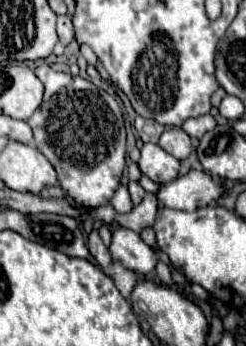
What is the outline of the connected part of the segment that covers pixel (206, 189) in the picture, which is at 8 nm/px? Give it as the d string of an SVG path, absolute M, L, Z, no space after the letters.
M188 171L182 177L176 177L170 183L162 183L156 191L158 203L170 209L194 211L198 207L206 207L222 195L222 187L218 187L210 175L204 171Z

